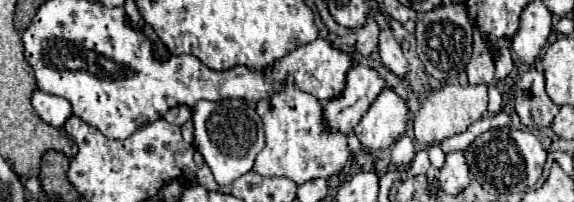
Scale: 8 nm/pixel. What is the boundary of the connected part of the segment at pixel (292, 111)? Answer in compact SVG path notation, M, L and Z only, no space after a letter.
M294 84L266 100L258 102L258 114L264 122L266 146L256 158L256 172L262 176L286 176L296 184L312 178L330 178L342 172L348 162L346 136L340 132L324 132L324 116L320 116L320 100L300 92Z

